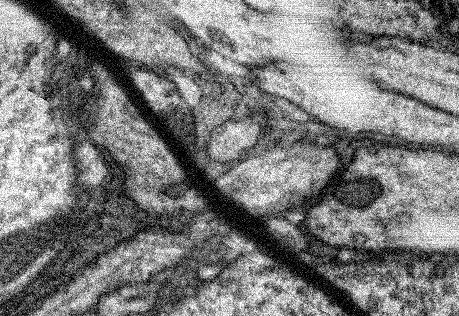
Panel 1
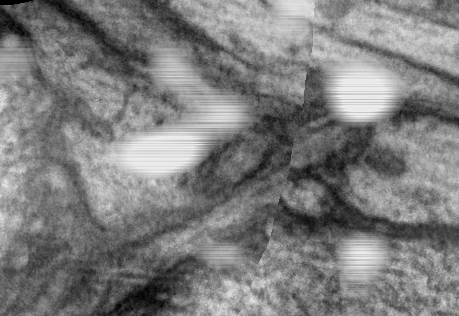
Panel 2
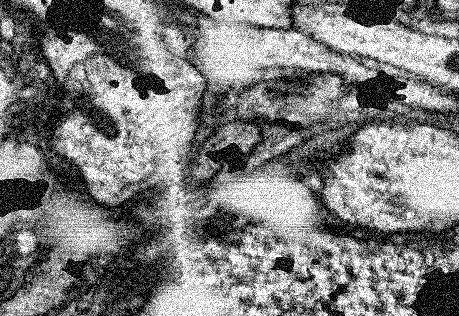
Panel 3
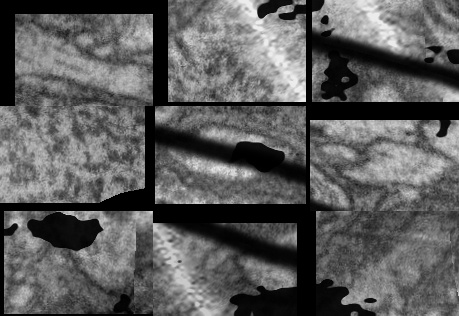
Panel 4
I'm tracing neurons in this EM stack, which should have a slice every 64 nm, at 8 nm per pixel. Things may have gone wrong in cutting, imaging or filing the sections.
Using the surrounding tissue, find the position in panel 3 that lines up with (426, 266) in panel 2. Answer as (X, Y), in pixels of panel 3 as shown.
(414, 271)

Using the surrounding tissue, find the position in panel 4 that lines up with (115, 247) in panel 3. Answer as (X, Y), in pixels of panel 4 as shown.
(442, 246)

